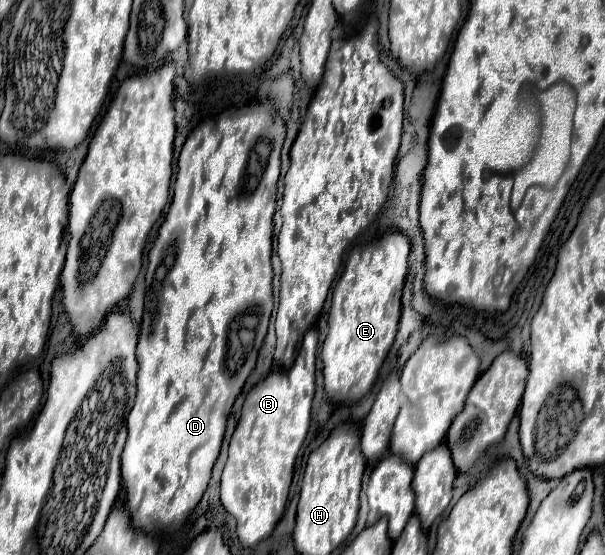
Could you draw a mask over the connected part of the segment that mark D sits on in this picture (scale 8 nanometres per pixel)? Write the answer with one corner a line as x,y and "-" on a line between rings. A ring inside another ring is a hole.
266,99
248,104
240,108
231,108
223,111
214,119
202,121
192,130
192,135
188,135
180,157
178,157
178,175
174,183
174,197
170,203
164,222
158,229
156,241
149,252
148,271
146,271
146,303
144,303
144,317
142,317
142,329
140,329
140,339
138,339
138,393
134,407
126,419
128,427
128,439
122,451
122,485
126,491
128,499
128,511
132,515
132,523
142,529
142,531
161,531
168,532
178,528
185,522
186,517
192,513
196,503
200,501
202,493
208,487
212,465
220,453
224,429
226,429
226,419
228,413
234,405
234,399
242,391
250,371
254,369
258,351
262,347
270,313
274,307
272,301
272,265
270,265
270,253
272,253
272,215
276,209
276,183
280,177
280,149
286,137
286,125
282,117
278,117
276,105
-
148,283
150,283
150,321
148,321
-
234,319
234,329
228,329

